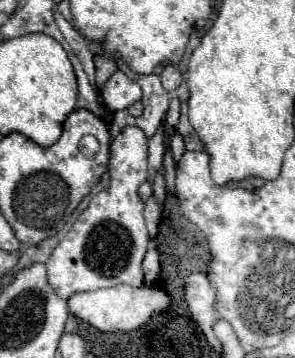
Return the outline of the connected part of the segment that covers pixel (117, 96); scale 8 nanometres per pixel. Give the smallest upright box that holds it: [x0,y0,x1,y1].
[102,71,142,107]

